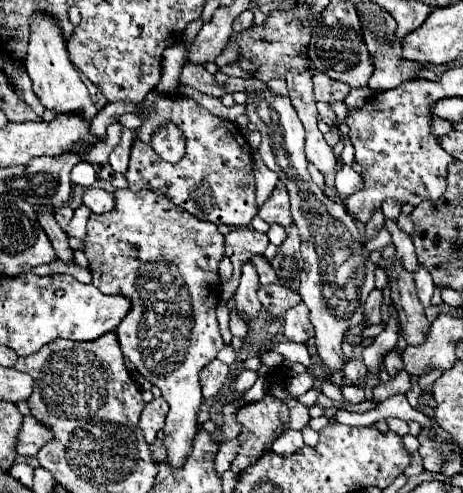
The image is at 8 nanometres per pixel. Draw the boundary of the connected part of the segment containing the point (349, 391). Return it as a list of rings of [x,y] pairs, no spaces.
[[[342,386],[342,396],[344,396],[346,402],[360,404],[360,402],[364,402],[364,388],[360,388],[360,386]]]

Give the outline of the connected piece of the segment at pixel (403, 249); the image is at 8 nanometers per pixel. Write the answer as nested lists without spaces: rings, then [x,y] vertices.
[[[386,220],[386,228],[392,236],[392,242],[396,246],[396,260],[408,270],[408,272],[416,272],[418,268],[418,260],[416,260],[416,252],[414,252],[414,244],[412,238],[398,228],[396,220]]]

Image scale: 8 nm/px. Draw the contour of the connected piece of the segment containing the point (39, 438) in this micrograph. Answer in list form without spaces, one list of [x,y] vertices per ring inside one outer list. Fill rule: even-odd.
[[[26,416],[24,424],[20,428],[20,438],[18,438],[18,454],[22,456],[36,456],[38,450],[52,440],[52,432],[44,428],[34,416]]]

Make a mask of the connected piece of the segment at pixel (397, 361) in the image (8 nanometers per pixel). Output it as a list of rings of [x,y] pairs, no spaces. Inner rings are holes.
[[[392,350],[392,352],[386,356],[384,364],[386,364],[386,372],[390,374],[390,378],[394,378],[394,376],[402,370],[402,358],[400,358],[400,354],[398,354],[396,350]]]

